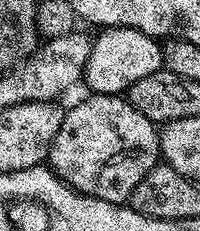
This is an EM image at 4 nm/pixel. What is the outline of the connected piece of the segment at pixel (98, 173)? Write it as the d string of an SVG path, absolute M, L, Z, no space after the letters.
M92 93L65 112L62 127L58 127L48 152L47 164L79 193L122 205L160 160L160 134L155 121L146 119L142 111L134 111L123 96Z

